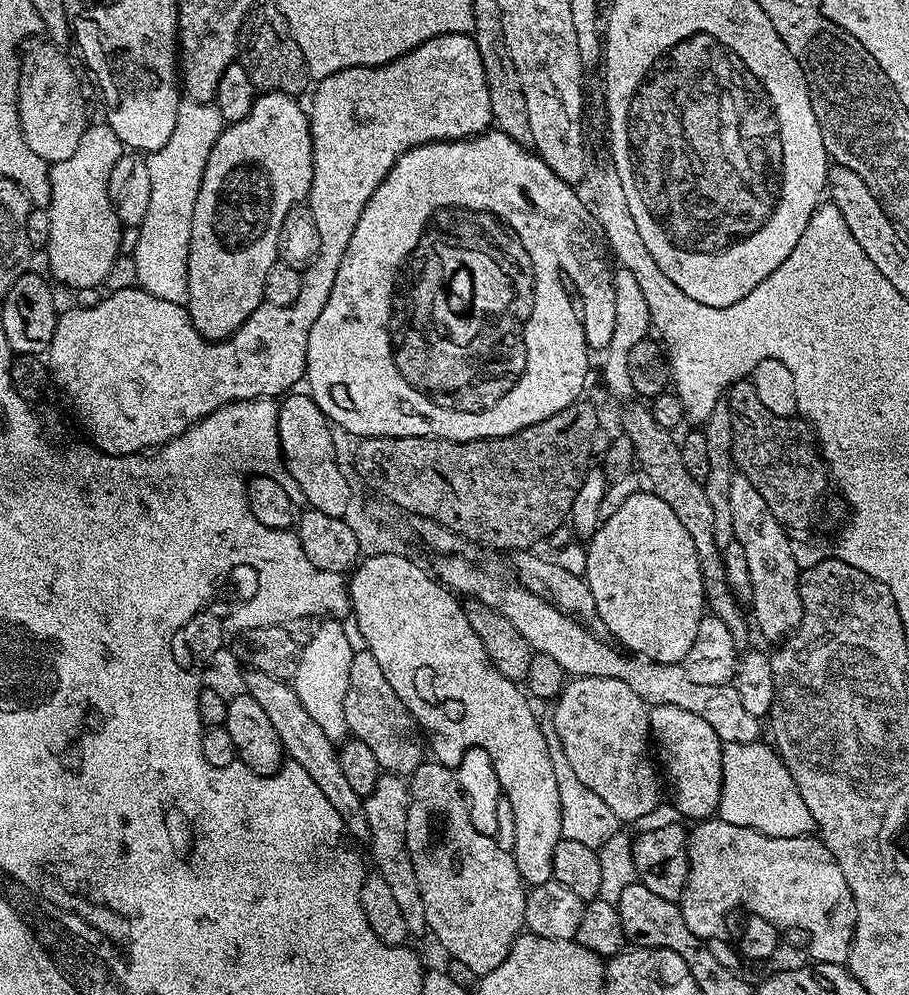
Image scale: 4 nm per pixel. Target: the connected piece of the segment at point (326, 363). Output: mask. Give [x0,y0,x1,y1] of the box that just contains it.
[304,130,615,440]

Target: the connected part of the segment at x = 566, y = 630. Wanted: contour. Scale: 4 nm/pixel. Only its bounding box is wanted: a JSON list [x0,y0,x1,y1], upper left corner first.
[435,554,761,744]

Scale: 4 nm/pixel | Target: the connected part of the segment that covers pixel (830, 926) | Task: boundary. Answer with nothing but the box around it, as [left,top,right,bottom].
[678,818,856,978]

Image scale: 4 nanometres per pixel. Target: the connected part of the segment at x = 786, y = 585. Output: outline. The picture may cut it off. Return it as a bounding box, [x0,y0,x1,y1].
[730,474,804,641]

